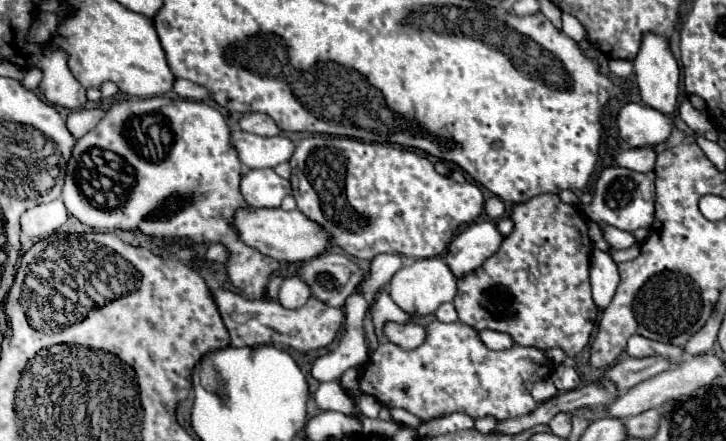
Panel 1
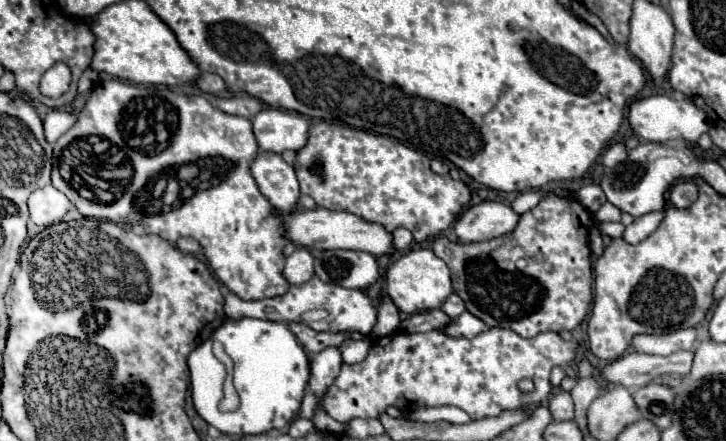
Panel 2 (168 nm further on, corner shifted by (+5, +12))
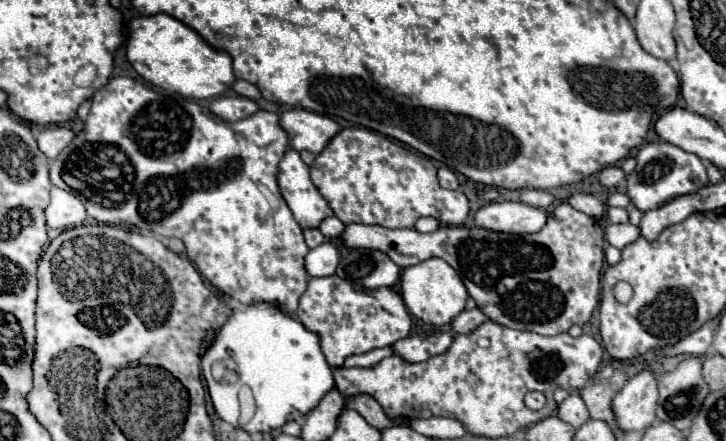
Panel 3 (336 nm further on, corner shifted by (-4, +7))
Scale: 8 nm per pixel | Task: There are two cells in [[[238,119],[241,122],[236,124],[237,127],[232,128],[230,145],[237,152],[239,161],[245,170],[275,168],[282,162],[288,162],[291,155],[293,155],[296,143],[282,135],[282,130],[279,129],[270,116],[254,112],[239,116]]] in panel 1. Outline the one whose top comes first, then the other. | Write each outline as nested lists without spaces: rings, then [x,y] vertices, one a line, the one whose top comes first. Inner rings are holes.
[[[254,112],[252,114],[239,116],[238,119],[241,120],[241,122],[236,124],[236,126],[240,130],[244,130],[244,132],[267,138],[282,135],[282,130],[279,129],[275,121],[267,114]]]
[[[233,127],[230,134],[230,145],[237,152],[239,161],[242,163],[243,168],[248,170],[275,168],[275,166],[278,166],[278,164],[281,164],[282,162],[288,162],[291,155],[293,155],[296,143],[283,135],[267,138],[257,136],[257,134],[250,134],[249,132],[244,132],[244,130],[240,130],[237,127]]]

